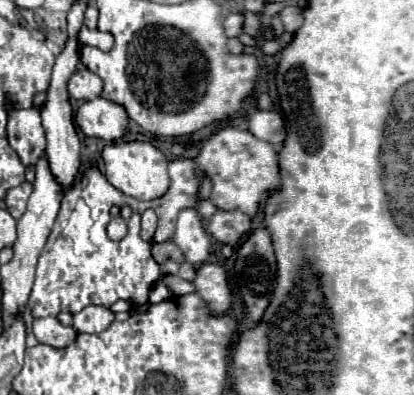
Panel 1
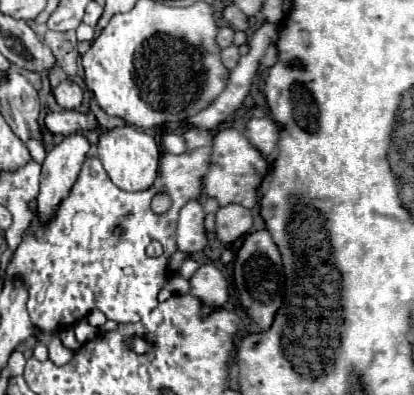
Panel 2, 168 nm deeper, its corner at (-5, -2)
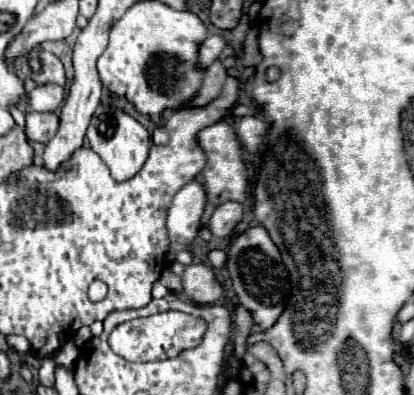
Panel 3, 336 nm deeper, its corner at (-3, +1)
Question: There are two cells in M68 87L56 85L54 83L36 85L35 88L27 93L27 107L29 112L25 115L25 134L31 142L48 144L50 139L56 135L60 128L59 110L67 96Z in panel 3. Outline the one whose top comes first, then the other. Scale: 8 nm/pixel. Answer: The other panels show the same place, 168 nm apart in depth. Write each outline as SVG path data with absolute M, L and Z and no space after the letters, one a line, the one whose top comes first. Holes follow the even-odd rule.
M54 83L36 85L32 91L27 93L29 112L57 112L61 110L67 90L68 87Z
M58 111L28 112L25 117L25 134L31 142L48 144L60 128Z

